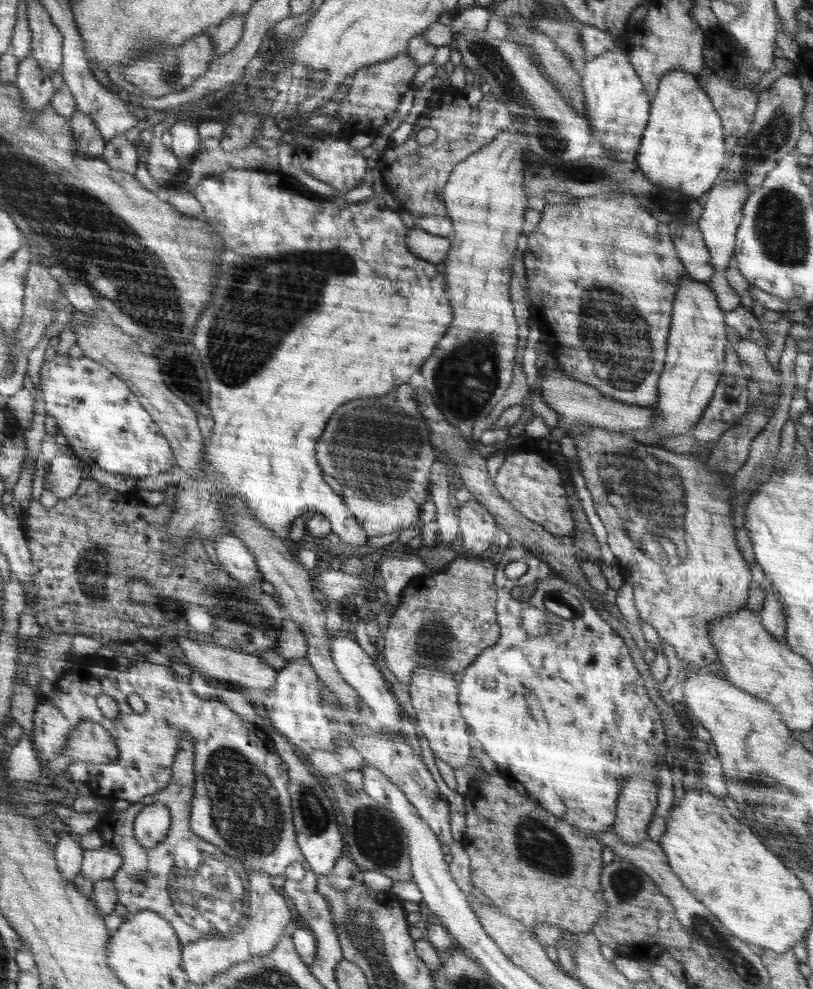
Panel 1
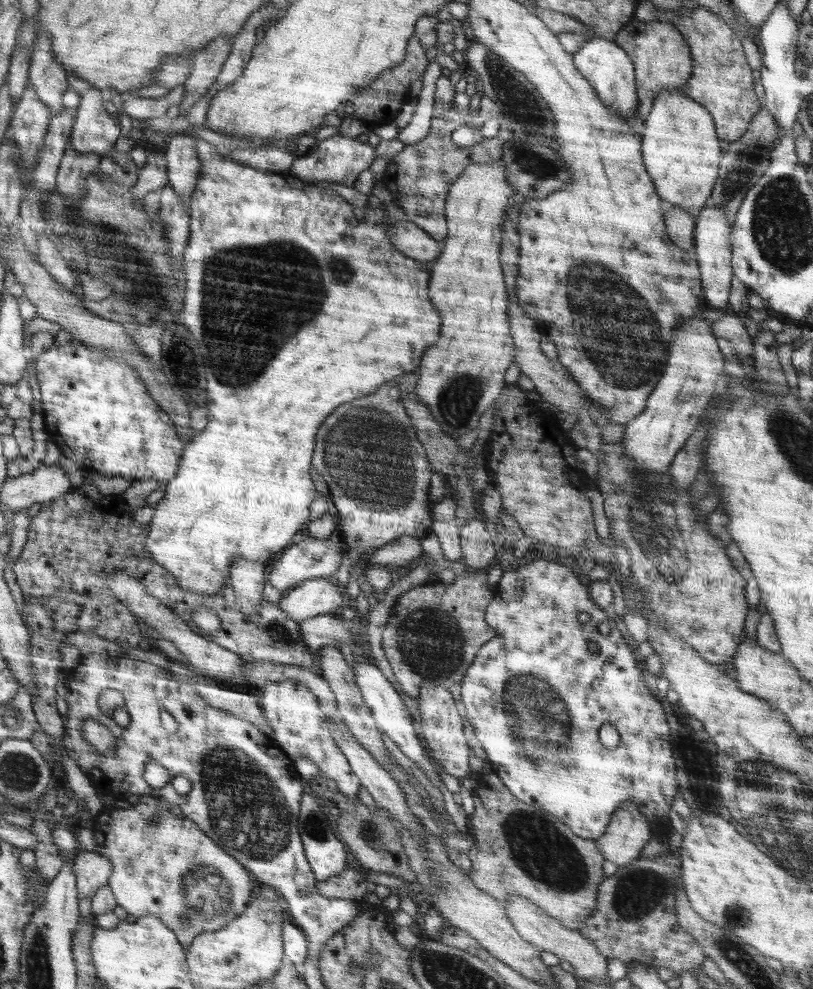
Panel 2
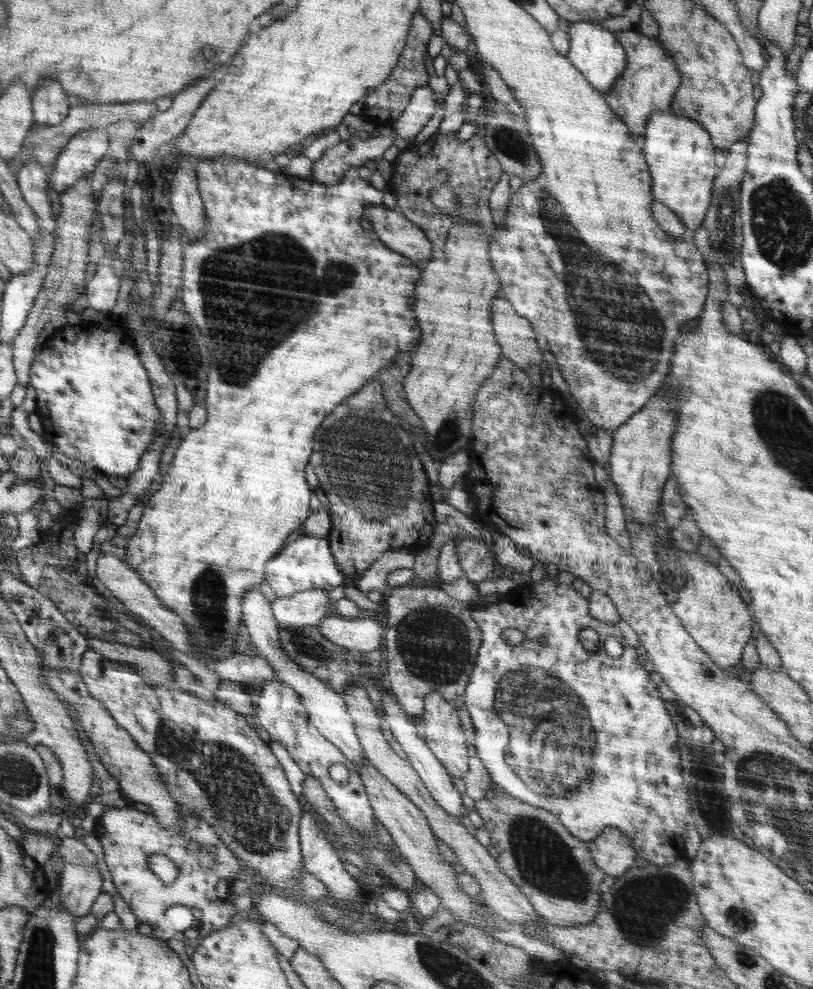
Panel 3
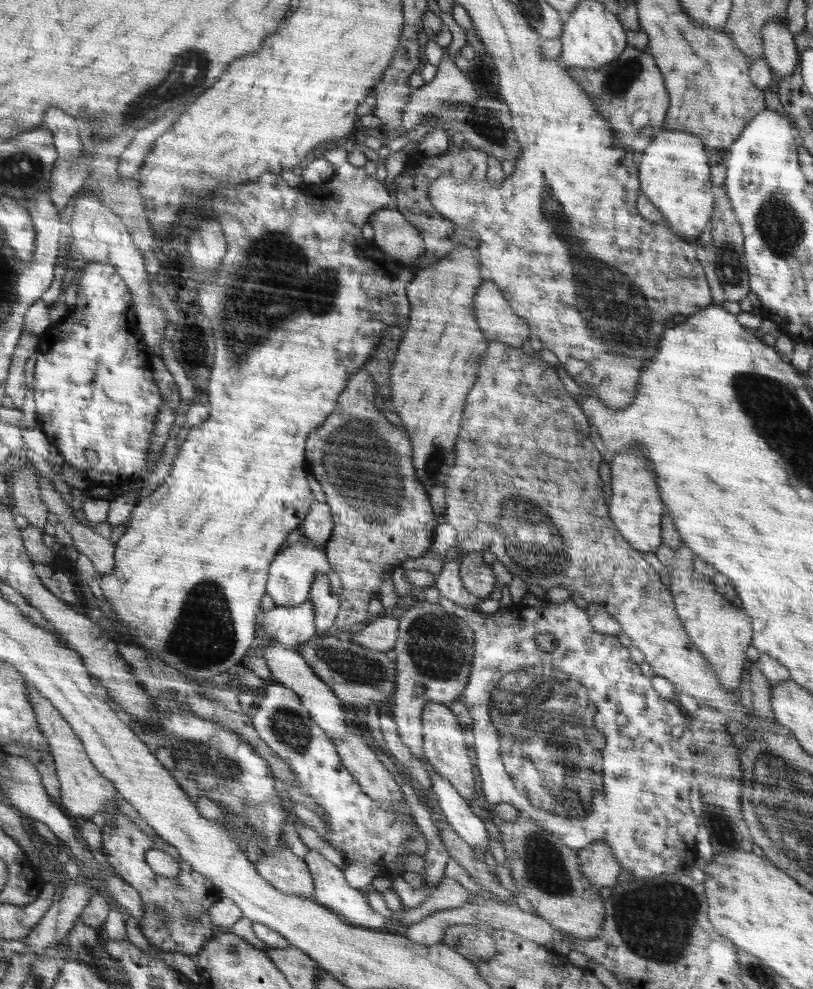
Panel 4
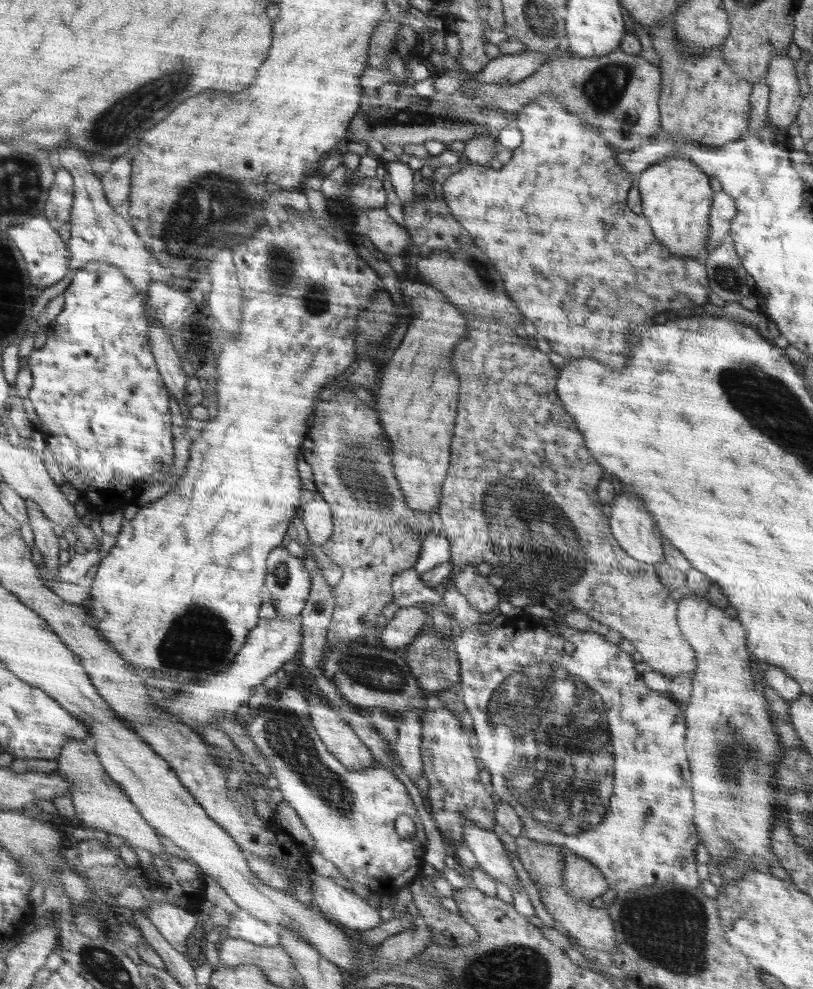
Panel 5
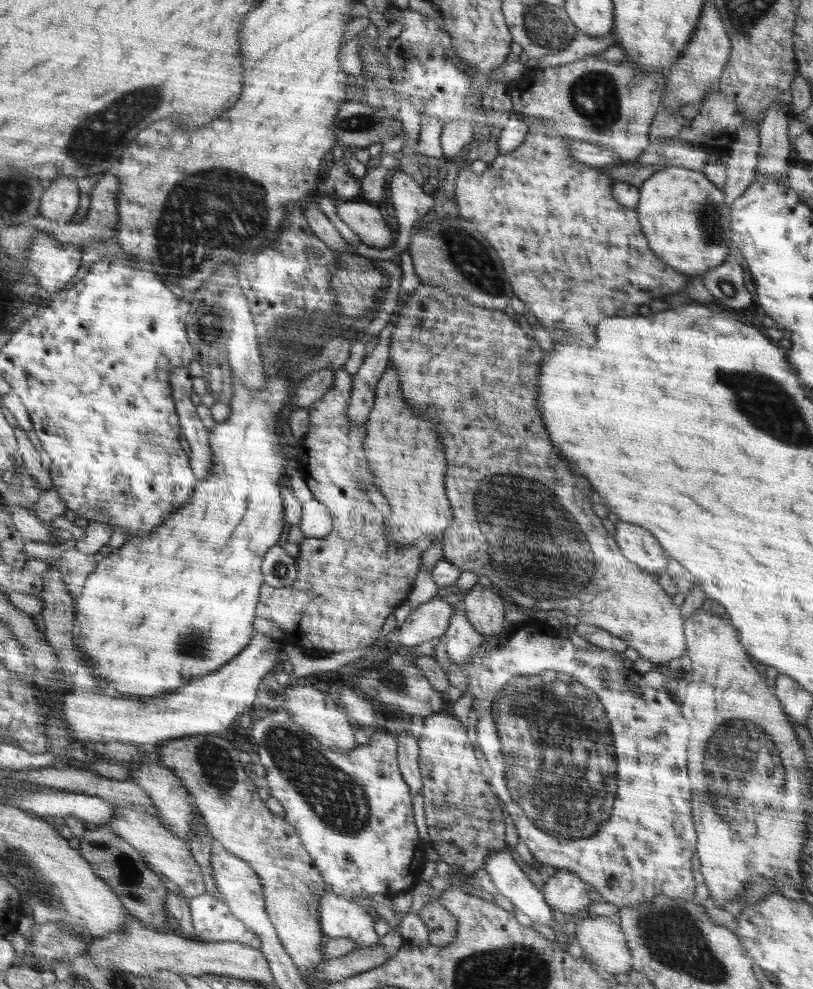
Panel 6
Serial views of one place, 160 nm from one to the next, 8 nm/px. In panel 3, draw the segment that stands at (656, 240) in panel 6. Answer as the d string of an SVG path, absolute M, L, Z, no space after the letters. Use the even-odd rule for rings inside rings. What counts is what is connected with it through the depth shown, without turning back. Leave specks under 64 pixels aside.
M672 112L652 113L647 120L641 140L643 153L652 174L652 194L680 218L686 228L697 230L708 214L711 203L713 180L719 168L714 163L714 149L707 130L691 118L684 118Z

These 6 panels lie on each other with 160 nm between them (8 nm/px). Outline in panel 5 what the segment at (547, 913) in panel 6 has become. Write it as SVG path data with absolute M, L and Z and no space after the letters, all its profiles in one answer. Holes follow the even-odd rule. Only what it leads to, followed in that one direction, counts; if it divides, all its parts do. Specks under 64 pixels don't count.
M462 822L462 827L464 827L464 843L476 857L479 866L494 880L506 884L513 892L519 889L514 867L497 835L491 830L476 826L474 822Z

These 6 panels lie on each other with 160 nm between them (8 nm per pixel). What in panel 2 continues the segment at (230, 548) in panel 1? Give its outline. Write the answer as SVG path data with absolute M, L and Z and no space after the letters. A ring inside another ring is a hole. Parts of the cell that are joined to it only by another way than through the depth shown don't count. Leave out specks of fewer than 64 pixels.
M238 557L230 570L231 585L236 596L236 604L248 619L251 619L259 609L259 602L264 601L263 586L266 581L267 567L263 563L252 562Z

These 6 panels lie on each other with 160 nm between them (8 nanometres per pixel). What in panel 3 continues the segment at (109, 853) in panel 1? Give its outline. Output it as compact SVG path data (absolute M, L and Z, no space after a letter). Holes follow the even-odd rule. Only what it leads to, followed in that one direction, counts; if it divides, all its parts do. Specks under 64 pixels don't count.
M65 863L58 884L61 905L75 920L90 913L96 898L103 892L99 870L74 863Z

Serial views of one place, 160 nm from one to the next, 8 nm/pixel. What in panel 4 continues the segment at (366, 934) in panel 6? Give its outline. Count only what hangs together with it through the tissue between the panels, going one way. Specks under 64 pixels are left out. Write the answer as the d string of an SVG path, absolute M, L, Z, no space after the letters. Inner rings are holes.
M308 849L307 854L303 857L310 874L313 878L315 886L315 892L312 894L312 898L321 905L324 905L331 911L335 911L344 922L350 925L356 925L359 927L366 927L367 929L383 930L382 924L386 922L386 917L374 910L370 910L364 894L360 894L357 888L352 888L346 882L343 870L337 867L335 863L328 862L327 858L324 858L319 851L314 849Z

